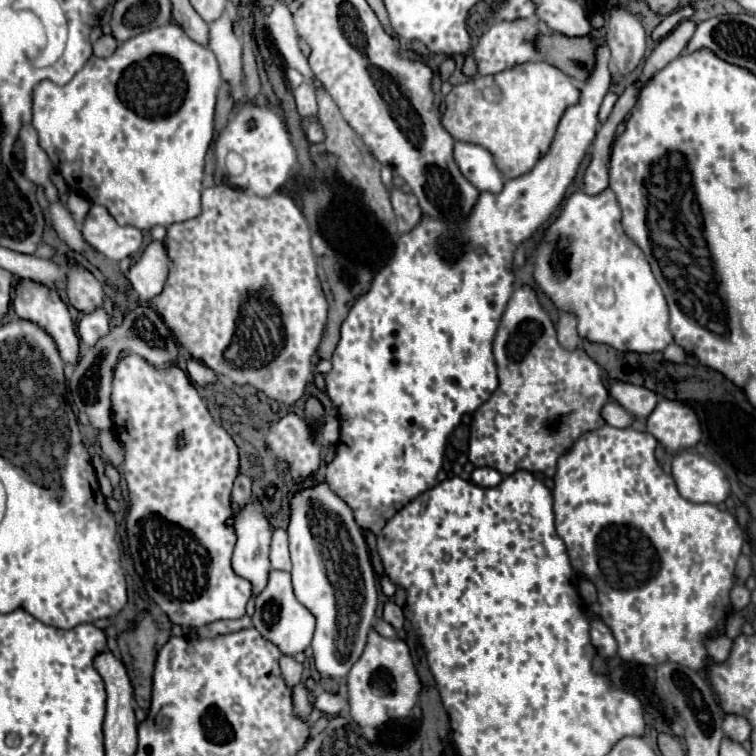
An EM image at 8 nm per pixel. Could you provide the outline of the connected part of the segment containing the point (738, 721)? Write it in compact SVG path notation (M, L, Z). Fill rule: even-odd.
M729 714L729 716L725 716L725 720L723 720L723 732L725 732L725 736L729 736L731 740L745 742L745 740L749 740L749 736L751 736L751 726L749 726L749 722L747 722L743 716L733 716L733 714Z

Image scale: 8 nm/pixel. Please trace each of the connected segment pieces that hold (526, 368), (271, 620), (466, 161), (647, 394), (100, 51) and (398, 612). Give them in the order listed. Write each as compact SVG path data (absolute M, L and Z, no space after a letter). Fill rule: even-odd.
M521 286L513 292L493 342L493 356L497 362L499 386L491 398L475 410L471 422L469 440L469 460L475 466L489 466L509 476L517 470L545 472L545 476L555 474L557 458L585 432L601 428L605 422L601 418L601 406L607 402L609 394L601 382L599 366L585 354L583 348L567 352L559 346L555 328L547 312L537 302L531 286Z
M273 570L269 574L269 582L265 590L255 598L255 614L251 616L251 620L257 632L261 632L265 640L273 642L285 656L295 656L297 652L303 652L311 644L315 630L313 614L293 594L291 574L279 570Z
M455 142L453 156L461 174L479 190L479 192L501 192L503 174L493 164L493 156L477 144Z
M613 382L609 386L609 394L615 402L619 402L635 418L647 418L657 406L655 392L629 384L629 382Z
M101 36L101 38L93 44L93 54L105 58L105 56L111 56L111 54L115 52L115 48L117 48L117 40L115 40L113 36Z
M387 602L387 604L385 604L383 618L385 618L395 630L399 630L399 628L403 626L403 610L401 610L395 602Z

